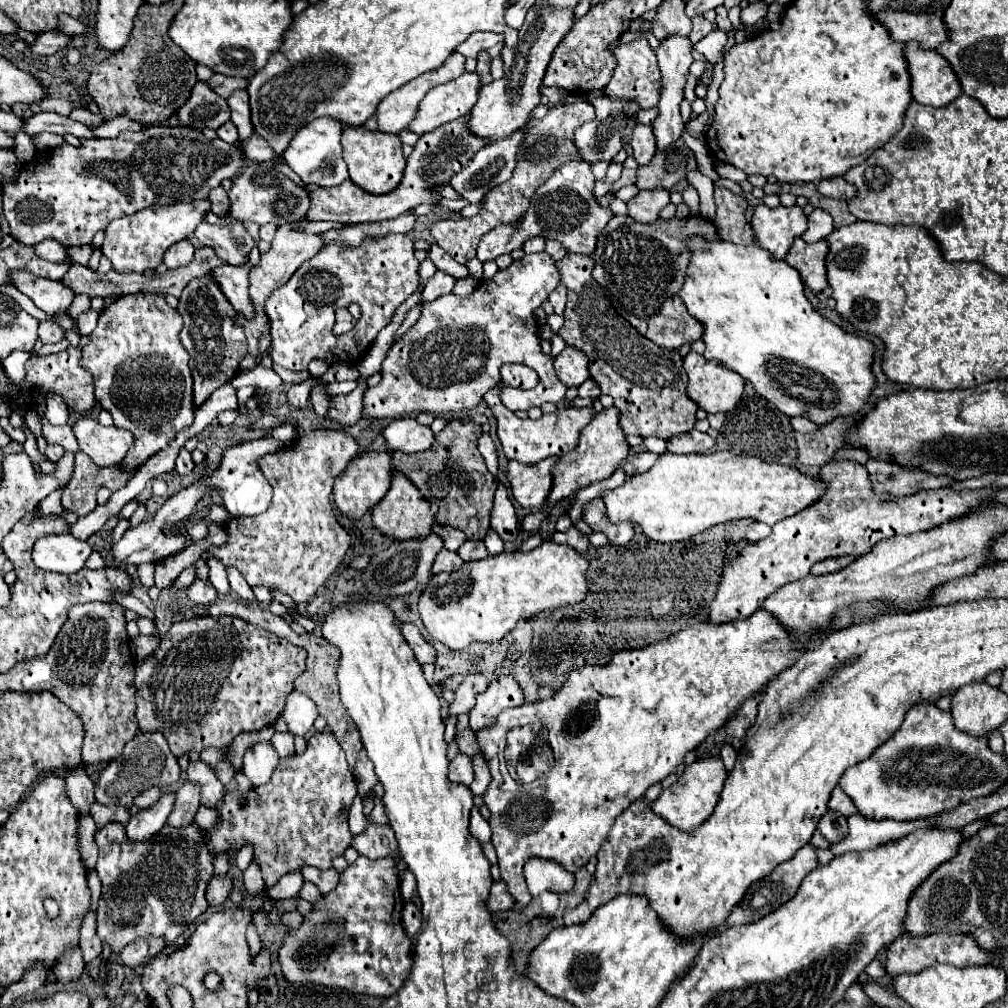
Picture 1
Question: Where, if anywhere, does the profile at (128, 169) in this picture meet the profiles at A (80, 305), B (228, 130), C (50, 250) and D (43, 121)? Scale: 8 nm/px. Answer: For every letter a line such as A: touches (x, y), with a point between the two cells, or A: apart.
A: apart
B: touches (237, 134)
C: touches (52, 238)
D: touches (88, 138)

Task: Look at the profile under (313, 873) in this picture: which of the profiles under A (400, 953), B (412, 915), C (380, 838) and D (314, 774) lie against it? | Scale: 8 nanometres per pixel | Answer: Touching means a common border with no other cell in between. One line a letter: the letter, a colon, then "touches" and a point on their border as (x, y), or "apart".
A: touches (336, 886)
B: apart
C: apart
D: touches (315, 866)

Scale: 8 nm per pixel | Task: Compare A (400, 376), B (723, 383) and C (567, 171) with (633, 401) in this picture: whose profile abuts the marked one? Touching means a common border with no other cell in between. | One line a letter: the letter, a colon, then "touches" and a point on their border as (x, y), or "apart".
A: touches (559, 271)
B: touches (687, 384)
C: touches (579, 254)

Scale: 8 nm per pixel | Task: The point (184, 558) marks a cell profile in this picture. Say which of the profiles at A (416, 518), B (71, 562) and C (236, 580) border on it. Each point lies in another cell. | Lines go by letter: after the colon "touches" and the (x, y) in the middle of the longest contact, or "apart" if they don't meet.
A: apart
B: apart
C: apart

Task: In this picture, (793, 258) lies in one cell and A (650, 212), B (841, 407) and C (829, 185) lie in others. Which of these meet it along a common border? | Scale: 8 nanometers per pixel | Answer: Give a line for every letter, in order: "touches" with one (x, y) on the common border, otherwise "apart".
A: apart
B: touches (795, 269)
C: apart

